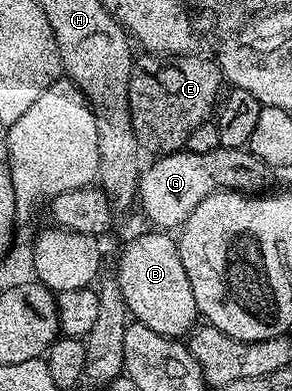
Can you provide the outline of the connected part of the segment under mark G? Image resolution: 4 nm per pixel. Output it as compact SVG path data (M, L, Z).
M185 148L179 153L166 153L155 158L152 166L145 168L140 175L138 209L144 212L149 226L160 231L176 231L184 220L206 199L215 193L231 191L245 195L256 195L268 185L270 170L262 159L258 159L247 148L215 149L198 155Z

